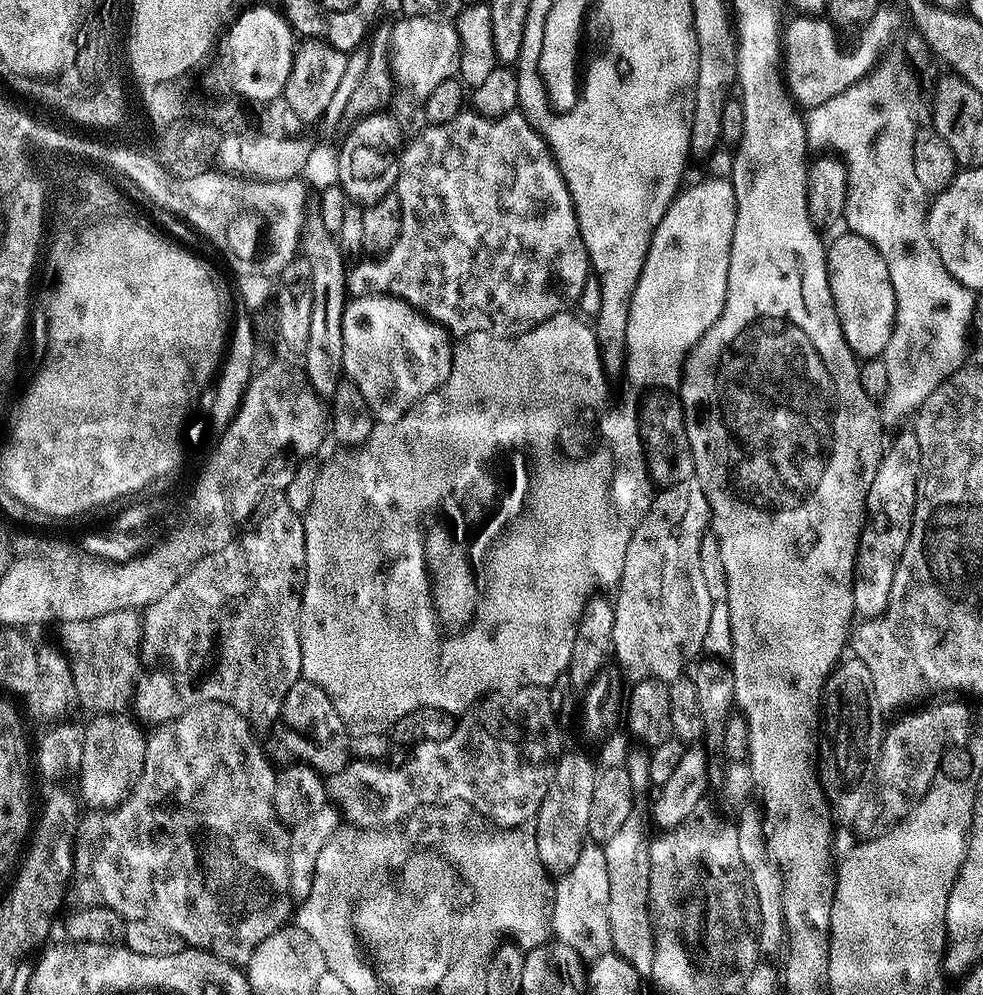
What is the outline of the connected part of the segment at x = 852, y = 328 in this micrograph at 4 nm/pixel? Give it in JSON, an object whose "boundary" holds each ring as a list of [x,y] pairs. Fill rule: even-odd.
{"boundary":[[[853,232],[845,233],[830,240],[825,249],[832,301],[852,352],[862,360],[877,359],[889,344],[896,316],[889,270],[881,252],[868,239]]]}

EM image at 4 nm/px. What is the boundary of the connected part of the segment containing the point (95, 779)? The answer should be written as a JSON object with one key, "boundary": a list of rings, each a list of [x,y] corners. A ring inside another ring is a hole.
{"boundary":[[[96,714],[84,728],[84,749],[78,769],[78,793],[89,809],[117,808],[130,795],[142,774],[148,745],[145,729],[139,723],[131,719],[123,720],[122,717],[120,714]]]}

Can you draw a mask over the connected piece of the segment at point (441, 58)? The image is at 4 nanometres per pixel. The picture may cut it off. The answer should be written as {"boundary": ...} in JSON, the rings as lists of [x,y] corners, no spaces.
{"boundary":[[[404,16],[397,24],[391,25],[392,33],[388,39],[388,66],[392,73],[392,79],[397,89],[403,90],[410,96],[423,98],[439,86],[444,80],[451,80],[460,71],[460,47],[456,28],[444,18],[433,18],[430,16]]]}

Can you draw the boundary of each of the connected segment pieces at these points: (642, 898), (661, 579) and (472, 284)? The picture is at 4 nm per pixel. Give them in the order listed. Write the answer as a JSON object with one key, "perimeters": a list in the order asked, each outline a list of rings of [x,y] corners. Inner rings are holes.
{"perimeters":[[[[635,807],[630,818],[626,818],[626,822],[622,824],[620,830],[603,843],[603,849],[606,856],[606,866],[608,866],[608,880],[610,890],[609,902],[609,920],[610,933],[612,934],[612,942],[617,955],[623,957],[624,960],[630,962],[634,966],[637,973],[642,978],[651,977],[654,962],[654,946],[652,934],[652,922],[649,914],[649,838],[646,834],[646,826],[648,827],[647,813]]],[[[695,478],[657,491],[652,496],[652,505],[641,515],[640,525],[630,538],[630,546],[626,546],[626,562],[622,566],[618,581],[620,589],[614,597],[613,610],[611,651],[621,670],[629,676],[629,681],[674,681],[685,675],[684,667],[688,663],[691,665],[701,655],[714,607],[698,562],[698,549],[702,547],[702,538],[709,528],[708,499],[704,488]]],[[[461,110],[450,122],[445,124],[429,124],[422,134],[411,137],[406,147],[399,153],[400,169],[396,179],[395,192],[402,206],[400,215],[400,233],[388,251],[379,258],[364,258],[346,272],[346,292],[349,297],[366,296],[369,293],[396,296],[423,312],[435,324],[441,324],[453,337],[463,338],[475,332],[489,332],[495,336],[521,336],[534,326],[546,322],[546,318],[556,316],[559,312],[575,309],[580,295],[584,292],[588,280],[590,284],[590,265],[588,251],[582,242],[582,234],[578,230],[578,218],[574,210],[574,202],[570,198],[570,190],[558,170],[556,160],[548,144],[530,126],[524,113],[517,110],[505,116],[480,116],[471,110]]]]}

